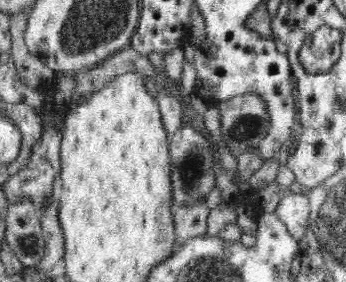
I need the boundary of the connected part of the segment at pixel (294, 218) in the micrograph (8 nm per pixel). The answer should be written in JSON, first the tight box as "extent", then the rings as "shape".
{"extent":[274,192,310,242],"shape":[[[307,192],[285,193],[274,210],[297,242],[303,238],[305,231],[309,230],[310,209],[308,203]]]}

